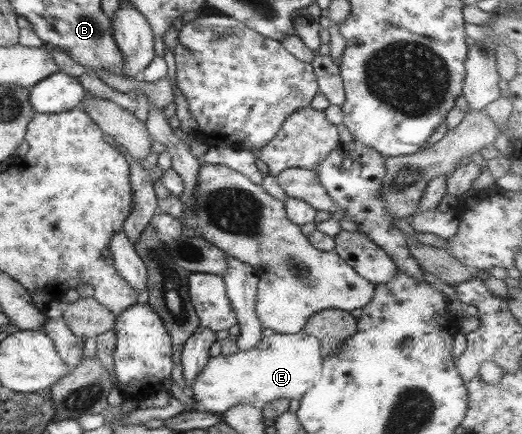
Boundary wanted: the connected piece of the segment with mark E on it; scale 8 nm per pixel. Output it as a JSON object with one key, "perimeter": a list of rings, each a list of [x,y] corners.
{"perimeter":[[[302,331],[262,336],[249,350],[209,357],[193,380],[192,399],[197,402],[198,411],[219,415],[236,405],[262,409],[265,403],[275,400],[300,400],[319,378],[322,359],[317,338]]]}

